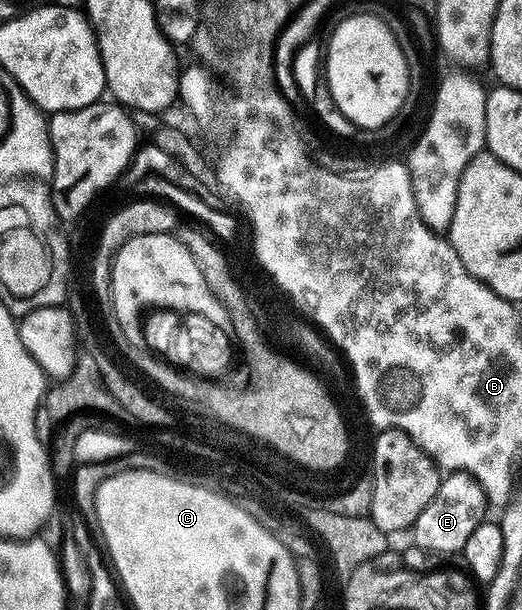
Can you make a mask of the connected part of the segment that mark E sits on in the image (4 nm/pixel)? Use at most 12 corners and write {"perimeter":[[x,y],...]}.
{"perimeter":[[449,473],[411,528],[425,553],[464,552],[485,490]]}

